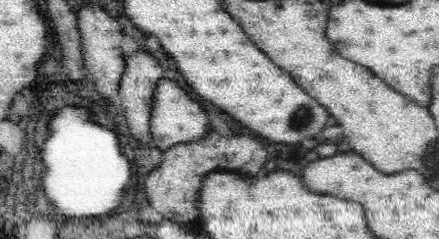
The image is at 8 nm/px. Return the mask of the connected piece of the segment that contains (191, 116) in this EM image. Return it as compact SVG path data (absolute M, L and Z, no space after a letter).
M162 77L156 83L156 89L152 93L150 123L148 123L149 132L152 134L151 140L156 144L156 148L166 152L174 145L203 139L202 137L206 135L210 125L211 123L206 112L202 110L202 106L191 99L176 81Z

